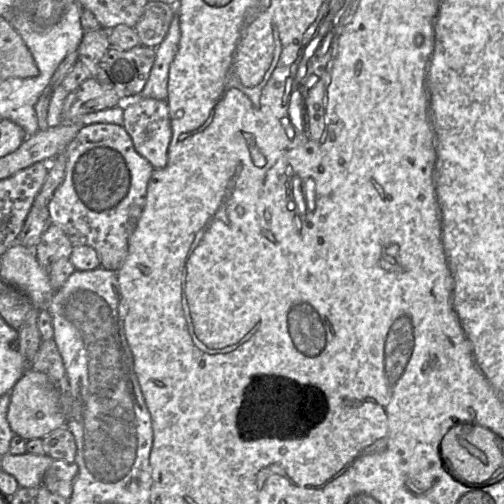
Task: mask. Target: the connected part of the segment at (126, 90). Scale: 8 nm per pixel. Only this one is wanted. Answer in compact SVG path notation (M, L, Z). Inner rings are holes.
M141 44L126 51L110 46L99 63L98 74L95 79L104 87L115 91L120 98L140 96L140 92L149 78L155 57L156 52L154 48Z

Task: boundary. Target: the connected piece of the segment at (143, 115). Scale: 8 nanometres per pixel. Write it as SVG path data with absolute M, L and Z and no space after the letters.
M137 98L137 100L124 108L123 128L130 136L135 150L144 157L154 169L160 169L166 166L168 147L172 134L166 100Z

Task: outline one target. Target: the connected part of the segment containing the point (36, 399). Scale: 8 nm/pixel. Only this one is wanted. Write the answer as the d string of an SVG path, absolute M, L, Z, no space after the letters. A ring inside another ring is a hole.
M27 370L11 390L7 420L17 436L24 440L43 439L56 429L66 426L66 415L58 391L47 374Z

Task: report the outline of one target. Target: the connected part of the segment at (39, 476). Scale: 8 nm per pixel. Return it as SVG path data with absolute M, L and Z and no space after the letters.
M24 453L22 455L6 454L1 457L2 470L12 475L19 487L37 487L43 483L46 470L53 459L47 455Z

